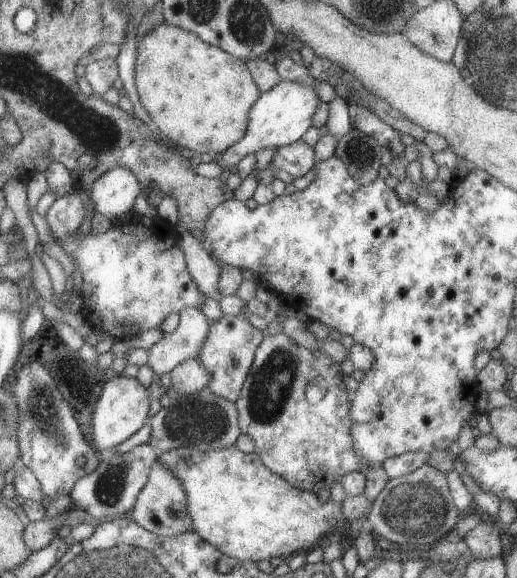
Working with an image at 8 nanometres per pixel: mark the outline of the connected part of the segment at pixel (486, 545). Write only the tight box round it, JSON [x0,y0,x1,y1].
[463,523,501,559]

